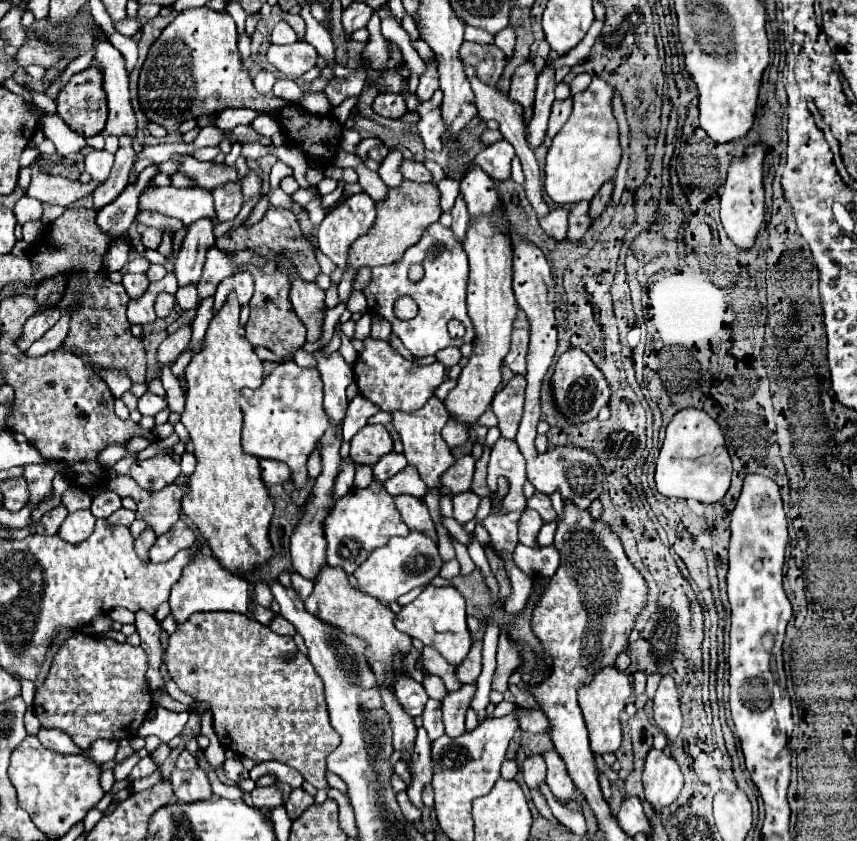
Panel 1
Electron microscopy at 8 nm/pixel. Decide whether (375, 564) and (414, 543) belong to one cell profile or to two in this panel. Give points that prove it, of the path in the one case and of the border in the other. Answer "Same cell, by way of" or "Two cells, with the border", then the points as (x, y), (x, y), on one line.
Same cell, by way of (396, 560)

